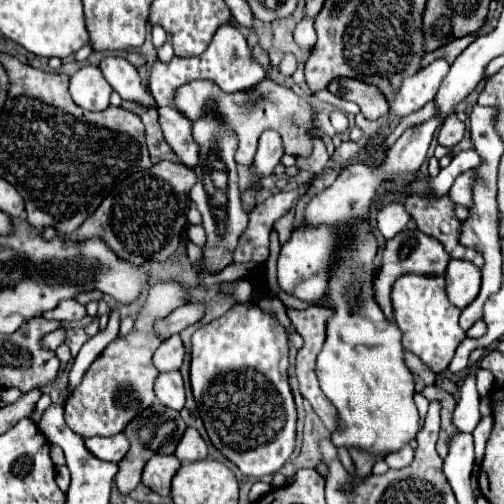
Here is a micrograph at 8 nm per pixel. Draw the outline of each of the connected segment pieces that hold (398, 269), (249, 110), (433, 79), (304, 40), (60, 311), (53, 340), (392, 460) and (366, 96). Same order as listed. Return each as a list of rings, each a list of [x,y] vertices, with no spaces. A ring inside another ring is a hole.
[[[405,229],[401,231],[397,237],[387,241],[387,247],[383,251],[383,259],[381,259],[381,267],[377,271],[377,279],[375,279],[375,297],[377,303],[381,305],[383,313],[387,319],[393,319],[393,307],[389,301],[389,293],[391,293],[391,285],[395,283],[397,277],[405,275],[405,273],[421,273],[421,275],[443,275],[449,263],[449,253],[441,247],[441,243],[437,243],[437,239],[433,239],[431,235],[425,235],[423,231],[417,229]]]
[[[263,79],[257,87],[253,87],[253,91],[239,91],[233,95],[221,91],[215,83],[191,81],[191,83],[185,83],[181,89],[177,89],[175,107],[183,115],[187,115],[187,119],[191,119],[191,121],[199,119],[203,113],[217,115],[221,119],[221,123],[225,123],[229,127],[229,131],[233,131],[237,135],[239,147],[235,153],[235,161],[239,165],[249,167],[253,163],[253,157],[257,151],[257,141],[259,141],[261,133],[267,129],[273,129],[281,135],[287,155],[303,157],[303,159],[311,157],[317,111],[303,97],[295,95],[287,87],[277,85],[271,79]]]
[[[437,59],[429,67],[417,71],[415,75],[405,77],[395,97],[389,101],[391,115],[395,119],[401,119],[409,113],[419,111],[427,101],[433,101],[447,71],[449,63],[445,59]]]
[[[305,19],[297,25],[295,29],[295,41],[303,49],[311,49],[315,45],[315,29],[313,29],[313,19]]]
[[[61,301],[55,309],[47,311],[45,319],[57,319],[57,321],[81,321],[85,317],[85,307],[77,301]]]
[[[61,327],[61,329],[53,331],[51,335],[45,335],[45,337],[47,337],[47,339],[43,341],[43,343],[45,343],[45,347],[47,347],[47,349],[57,349],[57,347],[65,341],[65,329]]]
[[[406,445],[402,450],[397,453],[391,453],[389,457],[385,457],[385,462],[391,469],[403,469],[413,461],[413,449]]]
[[[335,79],[333,83],[329,83],[327,89],[341,99],[357,103],[367,119],[379,119],[387,115],[385,103],[381,103],[383,95],[381,91],[377,91],[375,85],[367,85],[357,79]]]

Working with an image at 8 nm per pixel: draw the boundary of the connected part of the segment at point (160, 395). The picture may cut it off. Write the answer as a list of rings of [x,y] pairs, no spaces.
[[[179,371],[161,373],[155,381],[155,395],[161,405],[181,411],[185,405],[185,385]]]

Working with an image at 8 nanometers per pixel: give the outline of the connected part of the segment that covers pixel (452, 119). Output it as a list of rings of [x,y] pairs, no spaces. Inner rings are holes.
[[[451,113],[447,115],[447,123],[441,125],[437,141],[443,147],[455,147],[463,139],[463,135],[465,135],[465,125]]]

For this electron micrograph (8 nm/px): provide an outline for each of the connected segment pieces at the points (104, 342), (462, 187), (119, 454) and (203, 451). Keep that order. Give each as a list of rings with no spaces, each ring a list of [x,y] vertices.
[[[112,308],[107,327],[103,331],[100,330],[81,347],[81,351],[75,357],[73,367],[71,367],[69,391],[73,391],[81,383],[81,377],[87,371],[87,367],[90,367],[91,363],[102,353],[103,349],[118,336],[120,321],[118,308]]]
[[[473,169],[469,173],[463,173],[457,177],[457,181],[453,183],[449,195],[457,205],[469,205],[471,201],[471,193],[473,193]]]
[[[123,433],[111,437],[89,437],[85,439],[85,445],[95,457],[113,463],[119,463],[129,451],[129,441],[125,439]]]
[[[187,427],[181,443],[177,445],[175,455],[183,461],[183,463],[191,463],[191,461],[199,461],[207,457],[207,443],[203,441],[203,437],[199,435],[197,429]]]

